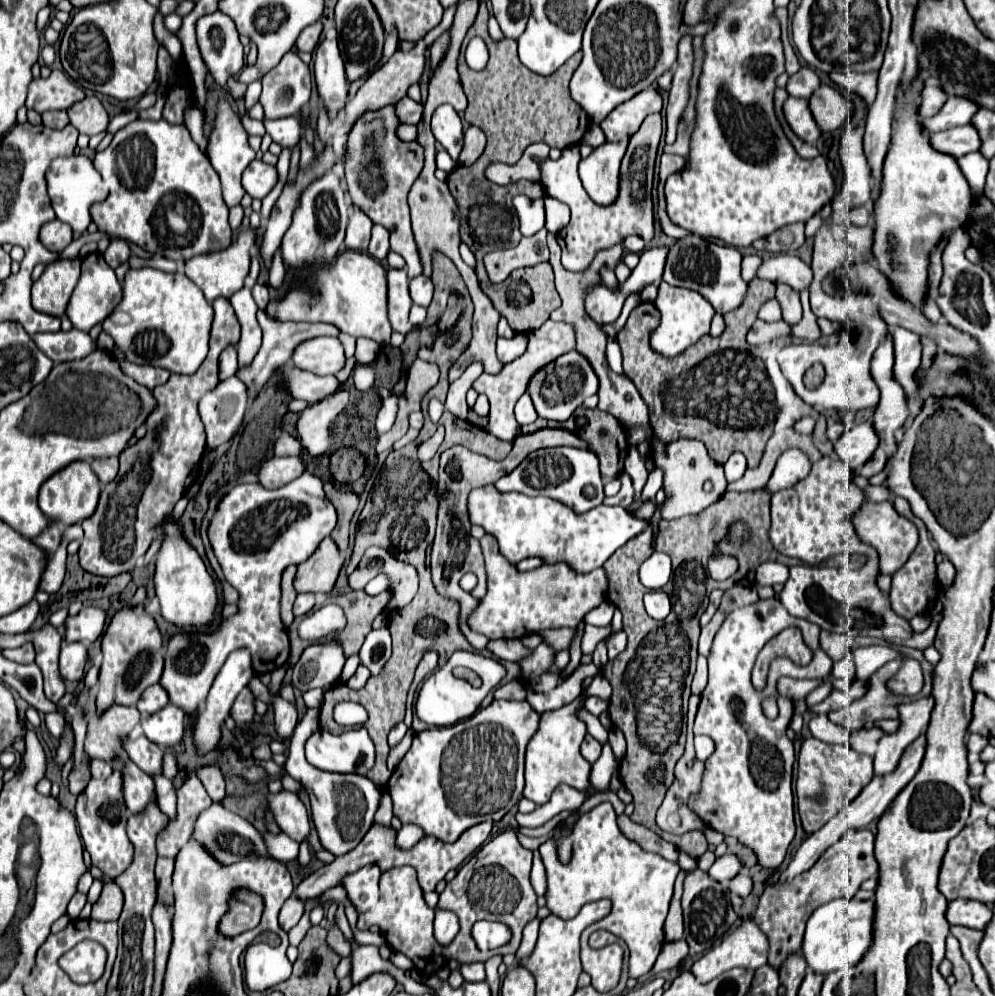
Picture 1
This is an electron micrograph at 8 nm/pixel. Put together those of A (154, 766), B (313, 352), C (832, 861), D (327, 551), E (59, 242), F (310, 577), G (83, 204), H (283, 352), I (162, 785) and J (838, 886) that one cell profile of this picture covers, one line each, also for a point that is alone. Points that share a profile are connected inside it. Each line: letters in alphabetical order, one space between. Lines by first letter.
A
B
C J
D F
E
G
H
I

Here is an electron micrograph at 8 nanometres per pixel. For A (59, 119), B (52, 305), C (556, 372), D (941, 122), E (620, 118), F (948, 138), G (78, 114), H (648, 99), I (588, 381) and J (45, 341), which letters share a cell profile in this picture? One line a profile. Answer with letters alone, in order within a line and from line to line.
A
B
C I
D
E H
F
G
J

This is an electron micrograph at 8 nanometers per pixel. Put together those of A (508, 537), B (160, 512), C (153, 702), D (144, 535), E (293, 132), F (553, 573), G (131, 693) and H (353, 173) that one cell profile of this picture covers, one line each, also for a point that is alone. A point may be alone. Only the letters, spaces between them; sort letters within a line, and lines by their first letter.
A
B D
C
E
F
G
H

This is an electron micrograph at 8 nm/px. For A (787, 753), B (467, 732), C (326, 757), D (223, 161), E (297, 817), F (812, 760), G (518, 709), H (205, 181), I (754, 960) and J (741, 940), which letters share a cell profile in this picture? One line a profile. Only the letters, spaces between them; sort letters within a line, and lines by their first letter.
A
B G
C
D
E
F
H
I J

